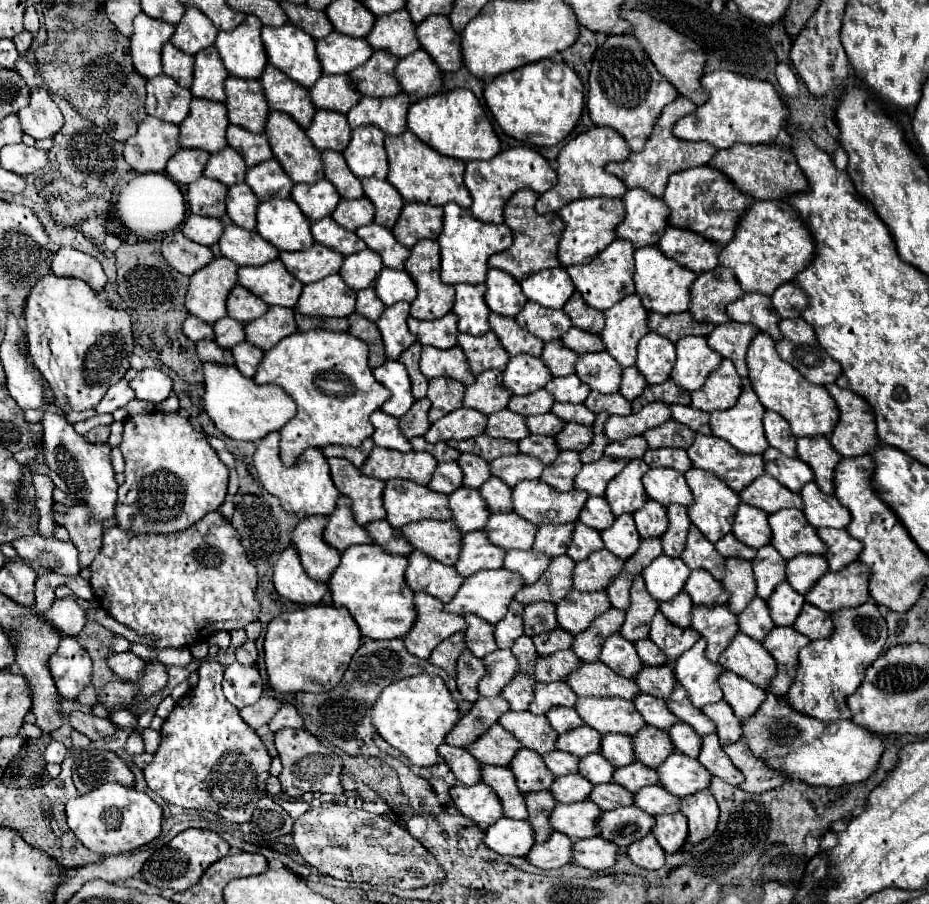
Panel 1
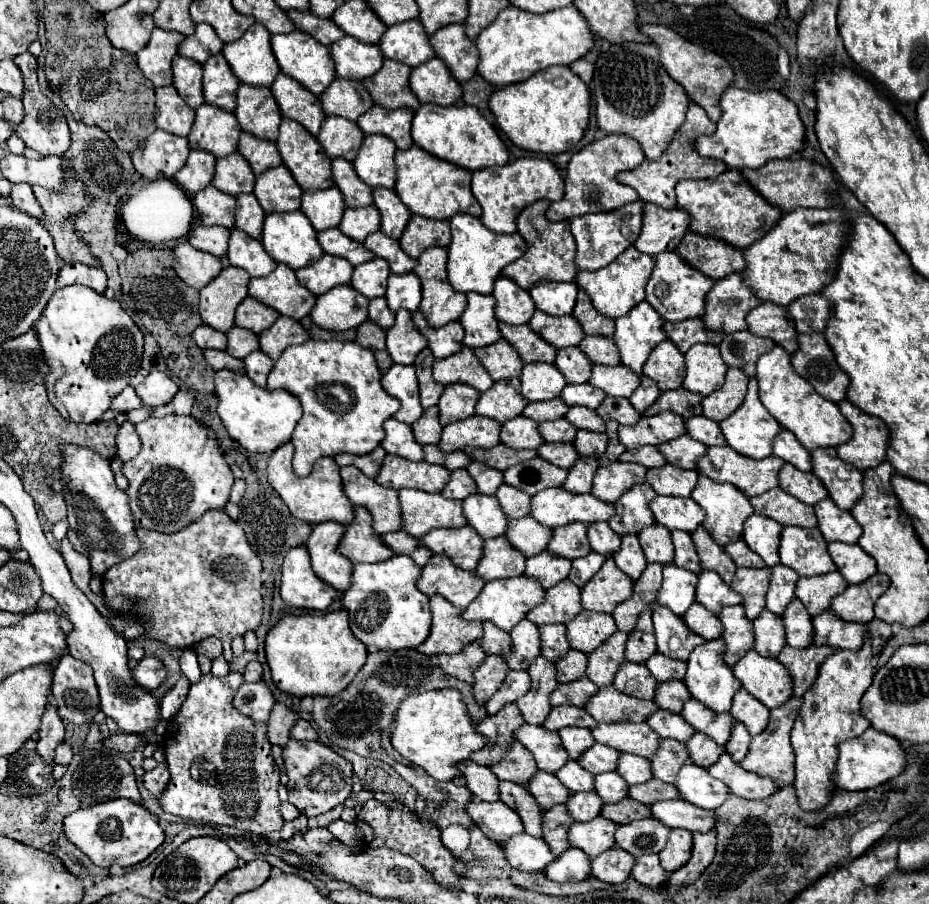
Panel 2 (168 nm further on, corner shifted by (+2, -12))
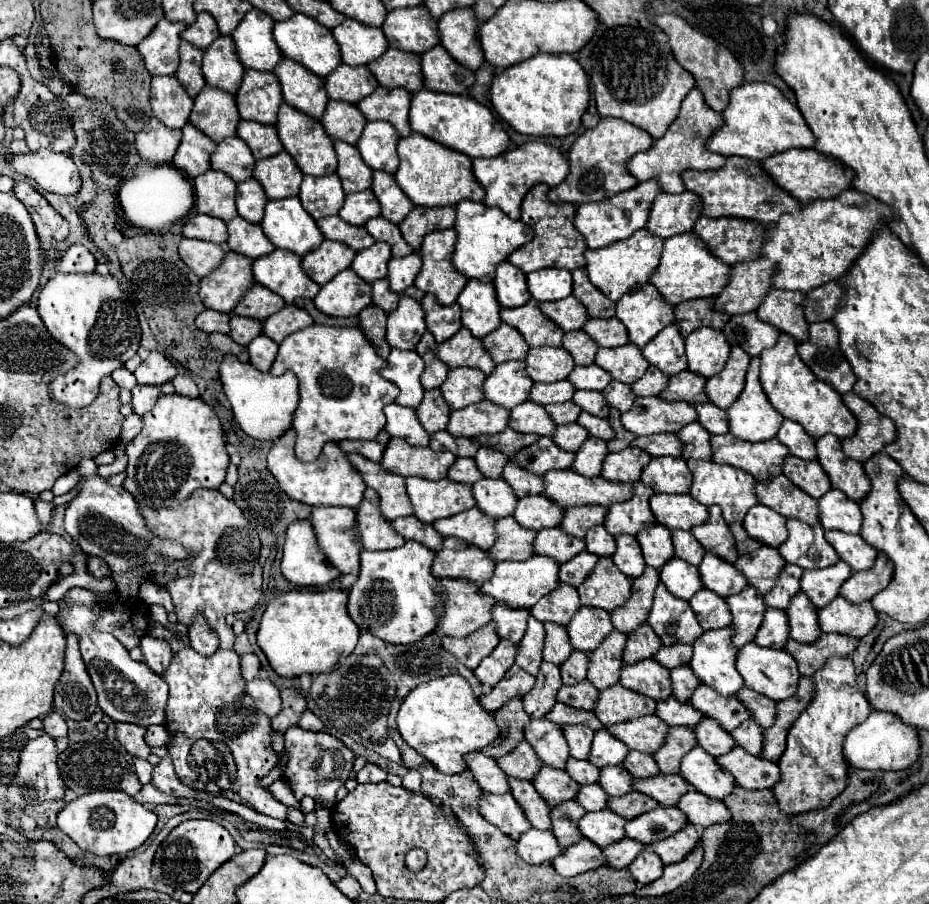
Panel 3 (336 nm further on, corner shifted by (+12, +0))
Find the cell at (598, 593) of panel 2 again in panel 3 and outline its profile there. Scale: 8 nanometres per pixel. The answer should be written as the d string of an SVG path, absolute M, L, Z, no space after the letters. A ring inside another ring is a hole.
M600 558L596 570L578 588L578 594L582 606L594 606L612 612L628 600L630 586L632 582L616 568L612 558Z

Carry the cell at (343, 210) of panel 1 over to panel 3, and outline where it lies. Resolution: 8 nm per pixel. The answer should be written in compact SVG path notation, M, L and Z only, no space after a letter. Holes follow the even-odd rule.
M362 190L356 194L348 194L342 210L338 212L348 224L364 226L370 218L380 216L380 202L376 200L372 190Z

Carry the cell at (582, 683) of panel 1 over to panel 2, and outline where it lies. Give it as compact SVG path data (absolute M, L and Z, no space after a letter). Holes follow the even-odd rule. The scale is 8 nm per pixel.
M606 686L606 688L600 688L586 702L584 710L596 722L618 722L618 720L644 722L654 710L658 710L658 706L650 700L640 700L640 698L622 694L614 686Z

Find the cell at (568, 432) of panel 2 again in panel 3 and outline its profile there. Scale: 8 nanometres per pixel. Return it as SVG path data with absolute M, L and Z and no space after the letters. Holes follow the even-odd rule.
M562 402L562 404L548 404L546 406L548 414L552 416L552 420L556 424L568 424L568 422L576 422L582 408L576 408L576 404L572 402Z

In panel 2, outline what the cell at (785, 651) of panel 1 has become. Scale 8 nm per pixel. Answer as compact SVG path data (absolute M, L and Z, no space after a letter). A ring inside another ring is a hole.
M784 646L778 662L782 662L786 666L786 670L790 672L792 676L792 684L794 684L794 696L802 696L810 684L814 682L816 674L818 674L818 666L822 664L822 660L826 656L830 656L832 652L836 652L834 648L828 648L828 646L806 646L806 648L790 648L790 646Z

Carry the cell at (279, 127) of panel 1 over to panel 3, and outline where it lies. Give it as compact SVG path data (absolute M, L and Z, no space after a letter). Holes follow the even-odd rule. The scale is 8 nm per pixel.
M282 104L278 112L278 136L286 148L286 152L296 160L298 168L304 174L312 176L324 176L324 174L334 174L338 168L338 158L334 152L334 140L324 132L324 126L320 126L320 120L306 116L304 112L292 108L290 104Z

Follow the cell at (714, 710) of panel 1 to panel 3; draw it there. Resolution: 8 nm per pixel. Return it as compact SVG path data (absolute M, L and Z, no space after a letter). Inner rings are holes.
M746 720L742 722L734 732L732 732L734 740L738 746L742 746L744 750L748 750L754 756L760 756L760 748L764 746L764 728L760 728L754 720Z

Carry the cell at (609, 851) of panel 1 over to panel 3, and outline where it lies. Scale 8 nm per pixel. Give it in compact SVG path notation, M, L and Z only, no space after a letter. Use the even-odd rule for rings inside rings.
M624 838L616 844L610 844L604 848L604 854L608 858L608 866L610 868L628 868L628 864L632 864L632 860L636 860L636 856L644 850L644 844L632 840L632 838Z

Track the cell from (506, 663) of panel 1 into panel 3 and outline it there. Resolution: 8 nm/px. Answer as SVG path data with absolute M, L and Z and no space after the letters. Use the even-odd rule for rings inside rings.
M512 666L506 676L488 692L480 698L480 704L488 710L488 712L496 712L500 710L508 700L512 698L522 698L526 696L532 688L534 688L536 678L530 676L528 672L524 672L520 666Z

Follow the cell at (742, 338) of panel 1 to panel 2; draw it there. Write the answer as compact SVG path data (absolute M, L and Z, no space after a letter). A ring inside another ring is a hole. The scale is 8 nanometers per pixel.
M734 332L724 336L720 354L728 366L740 368L748 378L756 374L756 360L774 346L770 338L758 338L750 332Z

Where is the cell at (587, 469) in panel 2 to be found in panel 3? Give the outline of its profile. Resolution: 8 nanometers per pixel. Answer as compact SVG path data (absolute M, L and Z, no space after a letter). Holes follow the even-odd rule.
M588 438L580 450L576 452L576 460L572 464L572 470L576 470L582 476L598 476L602 472L604 456L608 454L606 440L600 438Z

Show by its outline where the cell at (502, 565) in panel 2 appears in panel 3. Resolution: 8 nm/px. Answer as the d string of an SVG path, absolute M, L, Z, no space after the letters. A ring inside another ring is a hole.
M514 516L500 518L496 522L496 534L498 542L488 550L494 560L528 560L534 554L532 540L536 538L536 532L520 528Z

